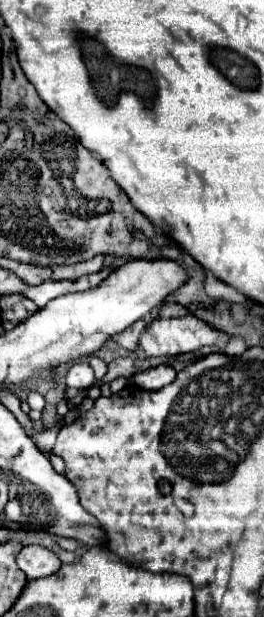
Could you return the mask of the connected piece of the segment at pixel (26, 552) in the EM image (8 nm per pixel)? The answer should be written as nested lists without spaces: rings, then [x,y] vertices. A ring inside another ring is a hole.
[[[26,545],[22,553],[16,557],[16,563],[26,573],[28,579],[54,575],[62,565],[60,559],[54,555],[54,551],[40,545]]]

